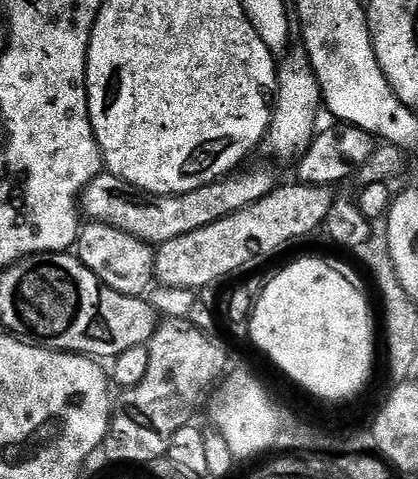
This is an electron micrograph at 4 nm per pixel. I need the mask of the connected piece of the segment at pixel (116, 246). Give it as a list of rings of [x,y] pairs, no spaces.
[[[97,222],[83,223],[78,233],[76,255],[81,264],[88,266],[88,270],[96,274],[99,284],[111,287],[122,295],[141,297],[155,283],[153,282],[156,280],[155,249],[116,226]]]

